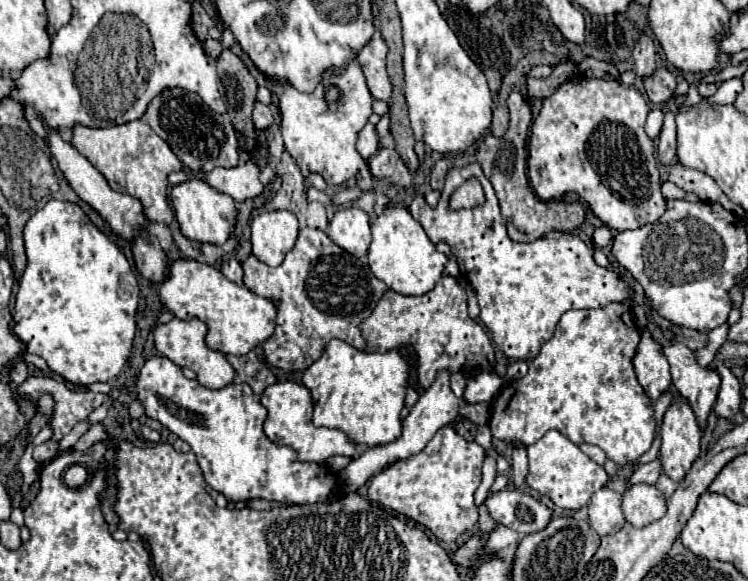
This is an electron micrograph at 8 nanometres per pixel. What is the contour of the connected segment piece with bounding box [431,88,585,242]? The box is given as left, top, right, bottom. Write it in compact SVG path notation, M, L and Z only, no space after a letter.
M517 88L511 92L507 104L509 104L509 112L511 112L511 124L509 124L507 134L503 138L495 138L495 136L483 138L477 152L473 152L469 156L457 154L455 158L445 158L447 164L445 164L445 160L441 162L441 166L437 164L437 170L441 168L443 174L431 174L431 188L441 190L445 186L445 176L447 176L445 172L451 166L465 166L465 164L477 162L477 164L481 164L483 174L489 178L489 182L495 188L495 194L497 194L499 206L501 206L501 216L505 218L507 232L513 242L535 242L537 238L541 238L553 230L571 232L571 230L579 228L585 220L585 212L579 202L561 202L561 200L543 202L543 200L535 198L535 192L531 190L531 184L529 184L527 172L525 172L525 168L527 168L525 142L527 142L527 132L531 126L531 108L529 108L527 100L519 94Z

